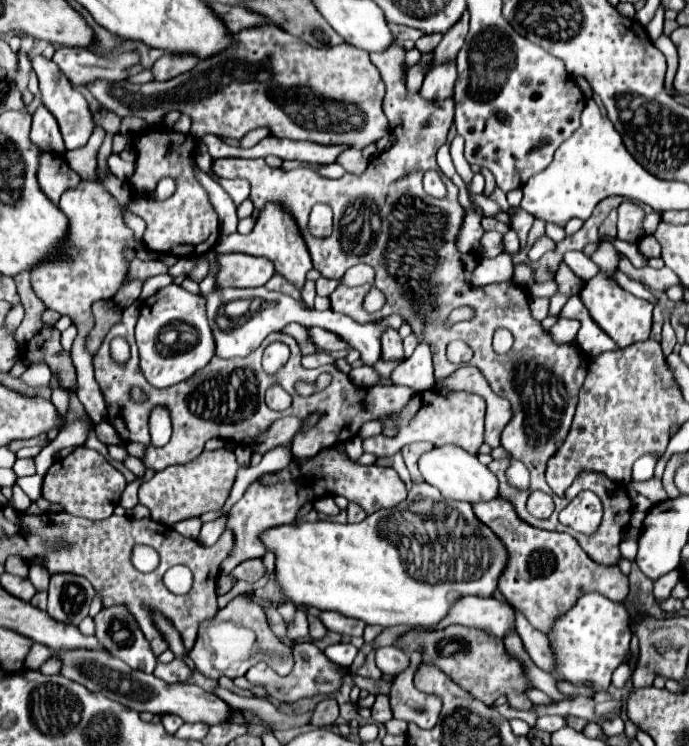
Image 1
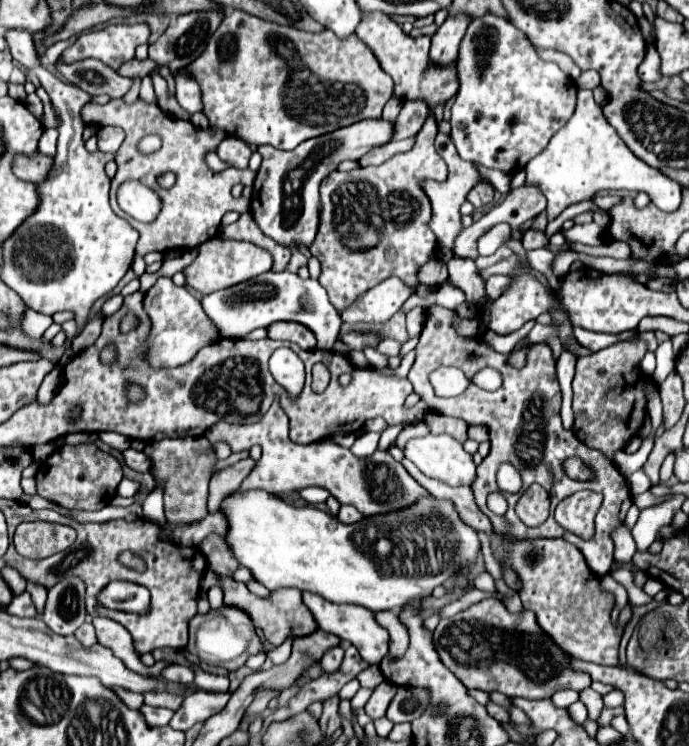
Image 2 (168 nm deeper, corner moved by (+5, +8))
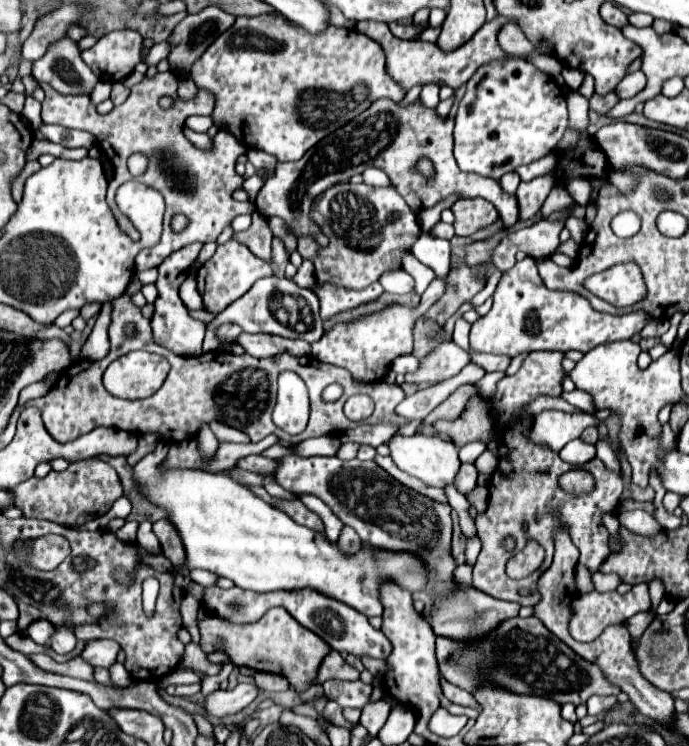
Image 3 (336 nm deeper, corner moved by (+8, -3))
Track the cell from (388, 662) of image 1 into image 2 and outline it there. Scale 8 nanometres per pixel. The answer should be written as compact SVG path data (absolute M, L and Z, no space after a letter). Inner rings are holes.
M304 591L302 597L304 597L306 607L310 607L310 611L312 611L320 629L324 629L328 633L334 633L340 639L350 641L360 651L362 659L370 665L380 663L384 659L384 655L388 653L388 631L374 621L372 611L366 611L364 607L358 607L358 605L334 605L334 603L326 601L324 597L314 595L314 593L306 593L306 591Z

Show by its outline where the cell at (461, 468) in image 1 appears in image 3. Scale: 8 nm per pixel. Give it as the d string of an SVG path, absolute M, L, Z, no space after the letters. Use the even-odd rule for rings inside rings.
M413 434L413 436L393 436L389 440L389 450L393 462L407 474L419 478L427 486L437 486L443 488L447 484L453 484L455 474L459 472L459 456L457 456L457 446L451 440L443 440L437 434Z

